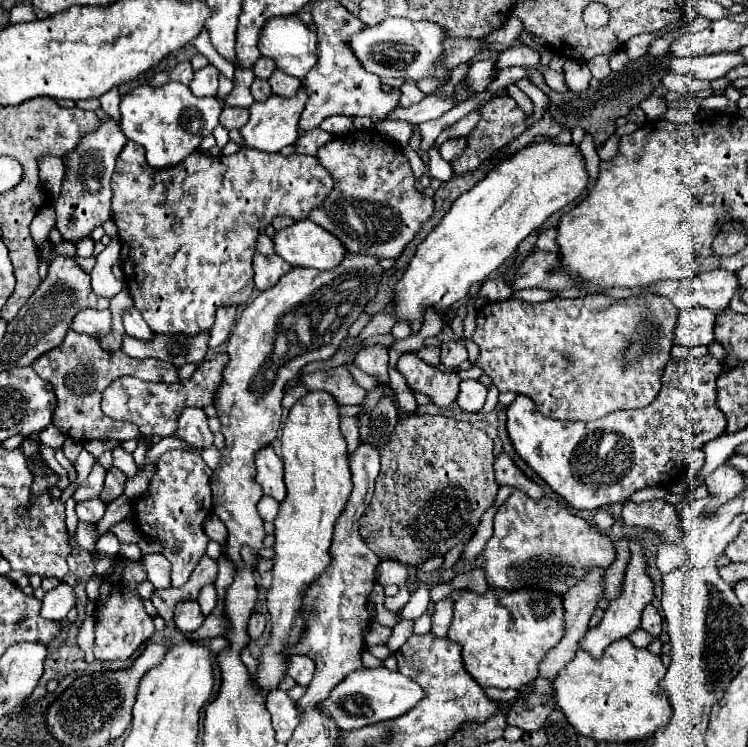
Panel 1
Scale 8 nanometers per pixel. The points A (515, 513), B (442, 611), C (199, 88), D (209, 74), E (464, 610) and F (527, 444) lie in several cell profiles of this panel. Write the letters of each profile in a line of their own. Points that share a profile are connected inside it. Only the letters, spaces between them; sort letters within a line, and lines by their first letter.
A
B
C D
E
F

